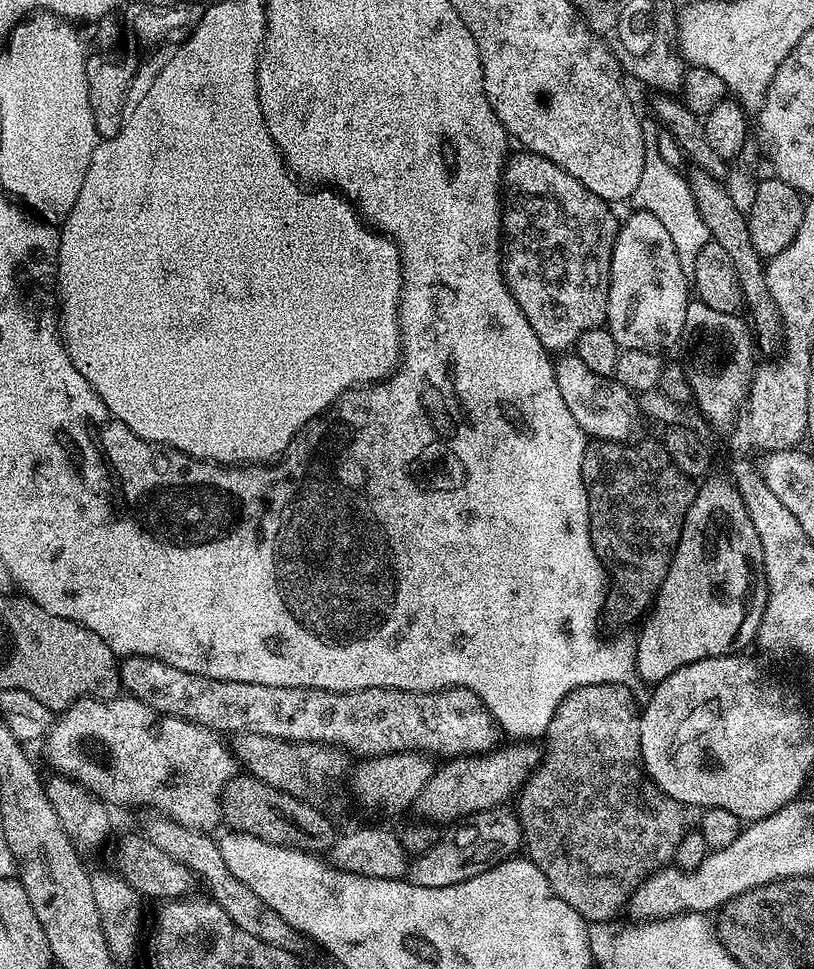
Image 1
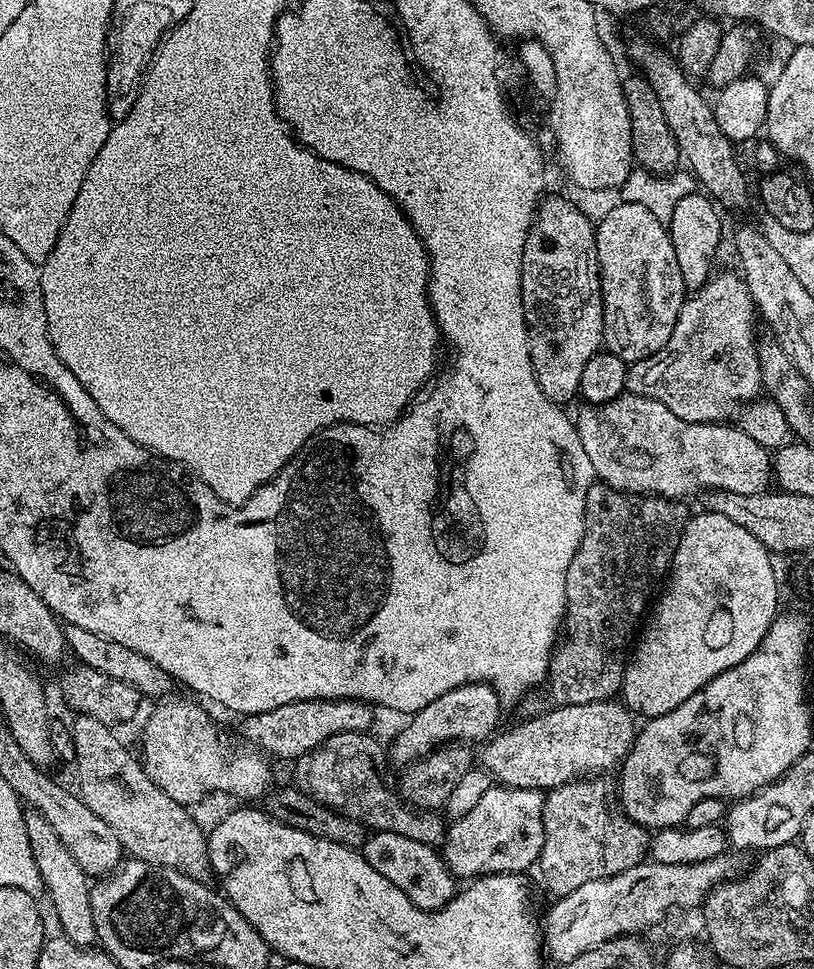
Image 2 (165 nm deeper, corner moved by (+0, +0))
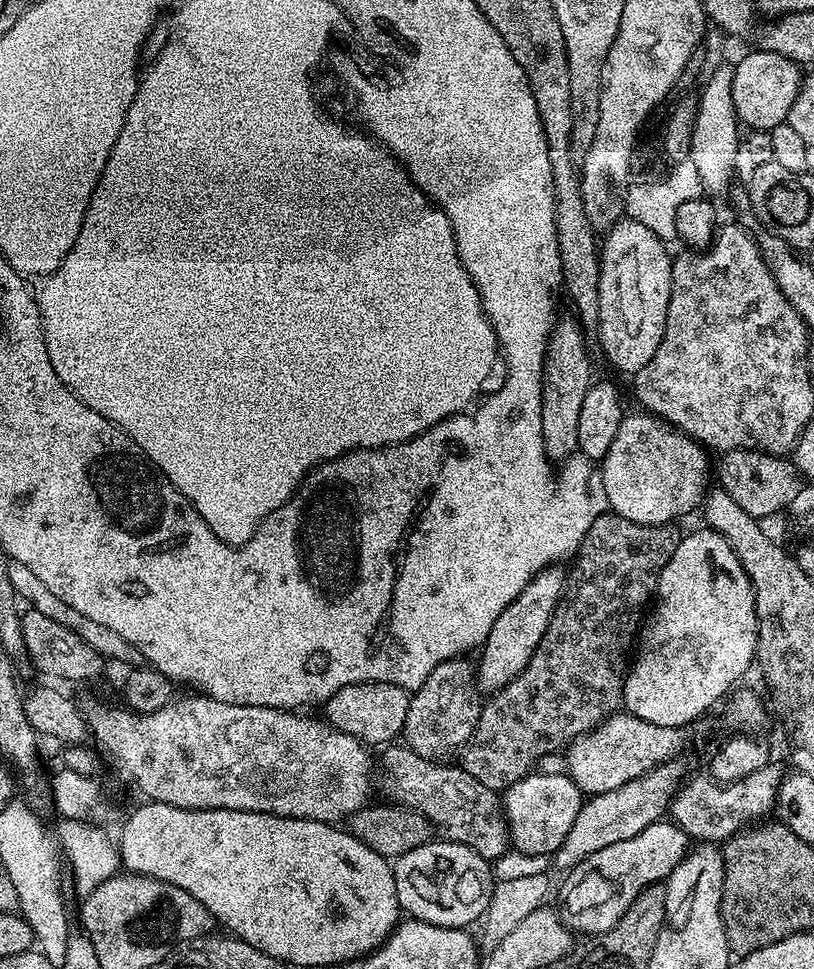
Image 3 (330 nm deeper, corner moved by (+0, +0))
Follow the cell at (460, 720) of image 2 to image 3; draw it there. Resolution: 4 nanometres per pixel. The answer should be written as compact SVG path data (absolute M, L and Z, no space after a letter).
M560 566L543 568L526 585L522 594L518 594L518 598L514 598L514 602L510 602L510 606L506 606L506 610L502 610L502 614L498 614L498 618L494 618L494 626L490 626L490 634L478 652L480 660L478 659L476 683L481 693L495 694L499 692L511 680L518 678L518 674L522 674L522 670L526 670L526 666L530 662L534 650L538 650L538 646L546 634L546 626L550 626L550 618L564 594L566 572L565 569L562 569L563 567Z

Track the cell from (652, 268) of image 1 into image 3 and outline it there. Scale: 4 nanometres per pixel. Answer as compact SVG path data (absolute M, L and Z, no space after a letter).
M622 219L609 230L599 245L600 252L600 348L604 356L620 372L635 374L654 358L654 350L662 342L666 330L666 310L670 302L673 257L668 256L655 227L648 227L640 221Z

